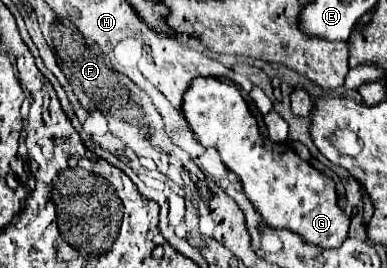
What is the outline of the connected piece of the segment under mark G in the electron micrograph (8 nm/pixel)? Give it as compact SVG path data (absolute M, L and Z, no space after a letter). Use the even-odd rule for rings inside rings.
M195 78L183 94L181 112L203 146L213 146L221 162L239 176L245 196L267 226L299 234L307 244L331 250L339 248L349 232L349 216L337 206L335 182L301 160L289 144L275 144L259 134L257 120L243 96L231 84L217 78Z

